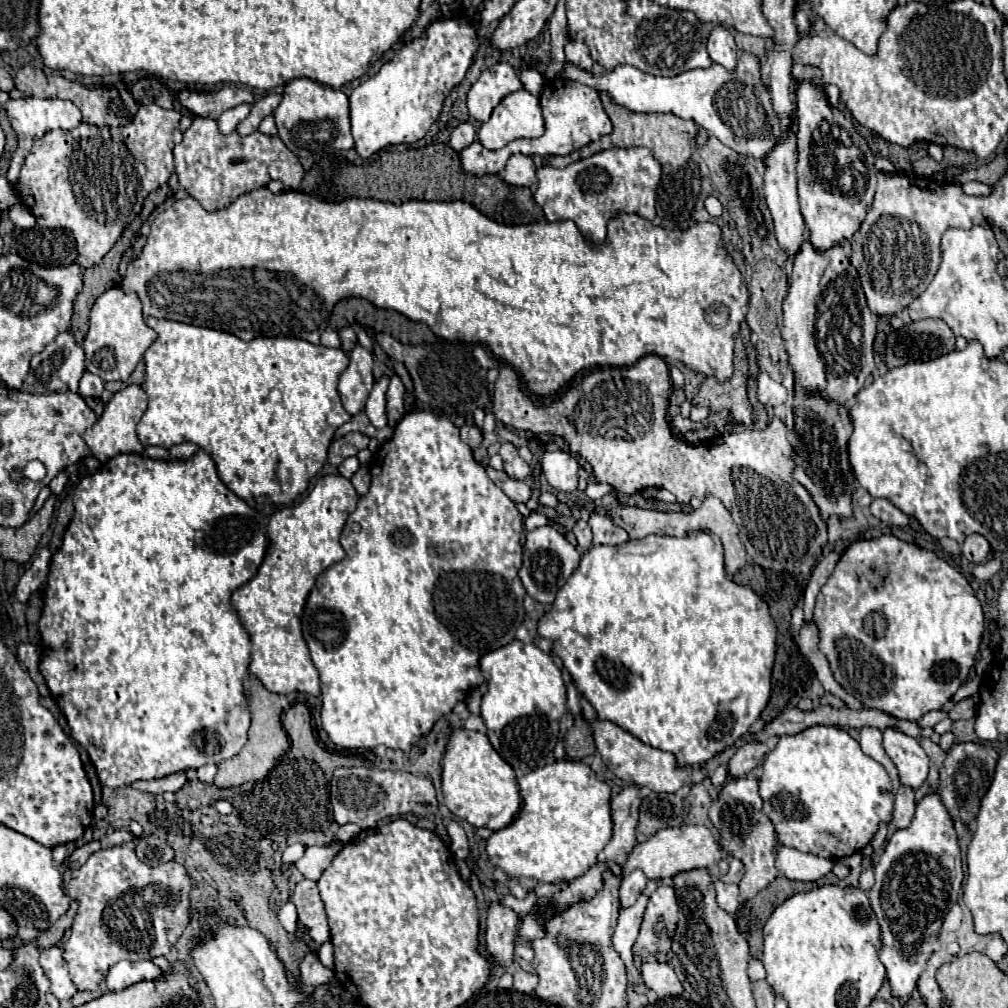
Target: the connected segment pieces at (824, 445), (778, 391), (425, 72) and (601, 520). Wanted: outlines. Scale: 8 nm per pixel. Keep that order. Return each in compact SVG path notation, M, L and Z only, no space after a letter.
M803 395L801 403L795 409L795 449L793 449L793 479L799 481L819 507L821 519L829 521L829 517L845 519L851 517L853 507L853 491L855 491L855 475L851 471L849 461L849 437L853 431L853 423L849 413L843 413L839 403L831 403L831 399L823 399L823 395Z
M759 373L757 377L757 397L765 407L775 407L781 405L787 397L787 391L781 383L773 381L767 373Z
M459 15L459 19L443 19L427 29L425 39L415 39L405 45L379 69L377 75L353 89L349 105L357 155L369 159L387 145L415 143L423 139L439 117L449 91L465 77L475 49L477 33L463 15Z
M591 515L589 517L589 527L593 531L593 545L621 545L629 541L629 535L625 529L613 525L611 517L599 517Z

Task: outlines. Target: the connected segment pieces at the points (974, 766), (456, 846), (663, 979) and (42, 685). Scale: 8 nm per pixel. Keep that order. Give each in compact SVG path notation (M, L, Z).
M957 743L949 749L947 759L941 767L941 779L939 779L939 795L945 803L945 807L949 809L949 813L953 815L955 821L963 821L963 823L971 823L979 811L979 801L981 795L989 789L991 785L991 769L989 769L989 759L995 771L999 753L993 749L987 751L987 745L979 745L979 743Z
M451 821L447 825L447 833L451 837L451 853L455 855L455 860L465 860L469 855L469 841L463 827L457 821Z
M643 961L641 963L641 979L659 997L679 995L683 991L683 985L679 983L679 979L677 979L671 963Z
M27 643L27 645L17 645L17 649L19 649L19 661L27 667L31 679L37 683L39 693L43 697L51 697L51 691L49 691L49 687L47 687L47 683L45 683L45 679L43 679L43 675L39 671L39 663L41 663L41 651L39 651L39 647Z

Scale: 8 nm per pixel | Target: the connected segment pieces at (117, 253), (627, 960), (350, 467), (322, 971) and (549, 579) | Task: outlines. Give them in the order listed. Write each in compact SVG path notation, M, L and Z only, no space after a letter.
M135 219L131 223L131 227L127 227L127 231L123 231L123 235L119 237L119 243L115 243L115 247L103 257L103 261L91 269L83 271L83 289L81 293L75 297L73 303L73 319L71 319L71 335L75 335L75 341L81 343L85 333L87 333L87 321L89 321L89 309L95 303L95 299L107 291L109 287L115 285L115 279L119 283L119 273L117 273L117 265L119 259L123 255L123 251L127 251L131 247L131 243L135 241L135 235L139 233L141 221Z
M641 895L633 907L621 909L619 921L617 921L617 927L613 933L613 947L615 947L617 955L623 959L627 973L631 973L631 977L639 975L635 961L633 961L633 945L639 935L639 927L641 927L641 919L643 919L647 901L649 899L645 895Z
M356 456L345 459L338 467L338 471L347 479L351 479L353 474L359 469L360 462Z
M309 949L307 955L305 955L303 961L301 961L301 979L303 979L303 987L301 987L299 991L307 997L317 985L327 984L334 977L334 972L319 961L319 957L317 957L317 953L315 953L313 949Z
M551 525L539 527L527 533L527 541L523 545L523 567L519 571L519 579L531 599L543 605L551 605L555 601L557 591L573 575L575 567L579 567L579 559L581 555L577 553L577 549L559 531L555 531Z

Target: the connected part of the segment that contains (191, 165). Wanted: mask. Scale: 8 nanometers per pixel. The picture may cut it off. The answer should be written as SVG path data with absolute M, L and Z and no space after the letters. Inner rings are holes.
M195 117L191 127L183 133L183 141L173 149L175 173L179 185L189 191L207 211L219 211L229 207L237 197L247 191L265 187L271 179L281 179L285 189L297 189L305 171L299 159L283 145L279 137L269 137L259 131L249 137L241 137L237 131L223 135L213 119ZM285 151L285 161L281 153Z

